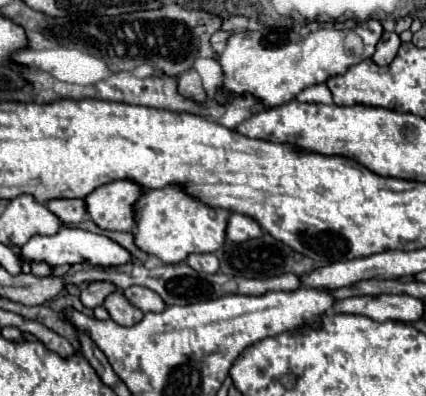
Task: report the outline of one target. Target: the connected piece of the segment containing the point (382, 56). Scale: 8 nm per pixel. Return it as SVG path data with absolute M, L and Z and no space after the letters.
M384 33L382 35L382 39L378 41L378 45L376 45L376 51L374 51L374 55L372 55L372 61L376 63L376 65L388 65L388 63L392 63L392 59L396 57L396 51L398 51L398 47L400 47L400 37L398 37L398 33Z

